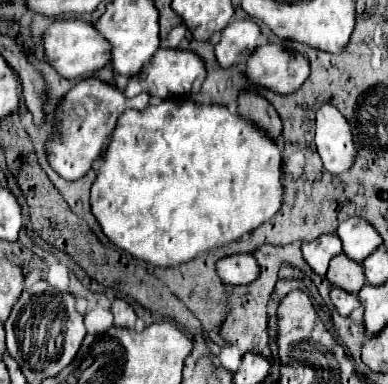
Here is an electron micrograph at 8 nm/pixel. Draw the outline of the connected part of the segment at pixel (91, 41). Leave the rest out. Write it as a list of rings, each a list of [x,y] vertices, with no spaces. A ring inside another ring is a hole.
[[[56,20],[52,22],[46,32],[42,34],[42,46],[44,46],[44,56],[50,62],[50,66],[68,80],[80,78],[84,74],[94,74],[102,66],[108,64],[106,56],[106,40],[94,32],[92,24],[86,24],[82,20]]]

